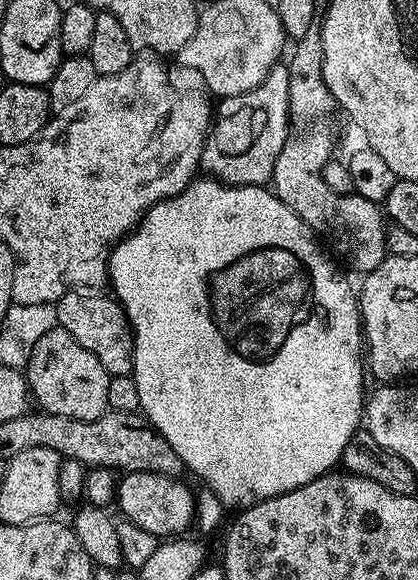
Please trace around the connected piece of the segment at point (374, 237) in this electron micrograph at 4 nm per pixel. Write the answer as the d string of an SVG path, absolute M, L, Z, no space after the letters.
M321 29L309 30L293 46L289 51L290 62L285 63L288 72L290 125L284 148L280 148L280 156L276 156L272 192L283 204L292 208L292 212L296 212L296 216L300 216L300 220L309 230L314 231L339 259L342 257L358 276L365 276L372 273L388 256L388 222L379 203L364 200L364 196L359 194L341 194L328 188L322 169L324 164L328 164L335 157L334 145L338 142L340 114L338 102L332 92L328 92L328 84L324 84Z

